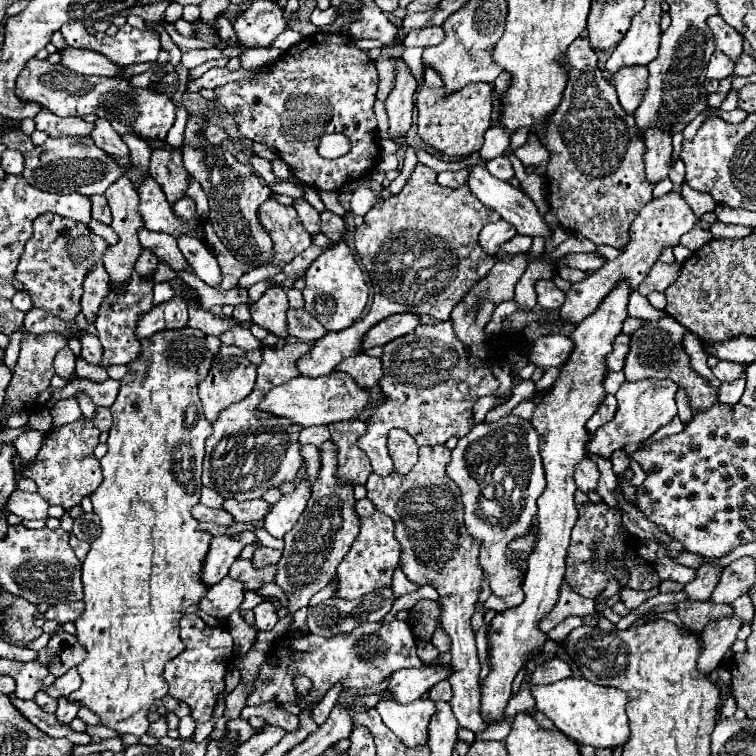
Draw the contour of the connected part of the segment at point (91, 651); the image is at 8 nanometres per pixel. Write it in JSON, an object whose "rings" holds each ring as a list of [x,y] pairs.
{"rings":[[[182,328],[182,330],[162,330],[156,332],[150,338],[140,340],[142,350],[140,356],[130,364],[130,372],[136,374],[136,378],[126,378],[122,380],[122,388],[120,394],[114,402],[112,416],[114,416],[114,424],[110,428],[110,436],[108,436],[108,454],[100,460],[102,462],[102,472],[104,472],[104,480],[102,484],[96,488],[96,492],[90,496],[92,504],[94,504],[94,512],[98,514],[100,522],[102,522],[102,534],[90,544],[90,552],[82,564],[82,584],[84,584],[84,612],[80,614],[80,620],[74,622],[76,626],[76,638],[78,642],[86,648],[86,658],[84,662],[78,666],[78,672],[82,676],[82,686],[80,690],[72,692],[72,696],[68,696],[68,700],[78,702],[80,706],[92,710],[98,718],[100,718],[100,726],[106,726],[110,730],[116,730],[118,736],[124,734],[132,734],[132,736],[142,736],[148,730],[148,712],[150,706],[154,704],[156,698],[164,698],[168,694],[168,682],[164,680],[164,666],[176,658],[186,646],[178,636],[178,622],[184,616],[184,610],[188,606],[200,604],[200,600],[206,596],[206,586],[200,582],[198,572],[204,564],[204,556],[210,548],[210,540],[212,534],[208,532],[198,532],[196,526],[198,522],[192,518],[192,506],[198,504],[200,500],[200,476],[202,476],[202,458],[204,458],[204,442],[206,438],[212,434],[212,424],[204,418],[204,408],[202,402],[198,398],[198,380],[204,380],[214,356],[220,350],[220,340],[216,336],[208,336],[200,330],[192,330],[192,328]]]}

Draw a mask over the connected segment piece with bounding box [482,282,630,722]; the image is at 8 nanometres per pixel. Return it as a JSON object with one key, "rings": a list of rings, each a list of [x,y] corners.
{"rings":[[[618,284],[598,306],[594,314],[584,318],[576,330],[570,334],[574,340],[574,350],[570,360],[562,366],[558,380],[552,390],[542,398],[540,406],[534,408],[532,426],[540,432],[540,456],[546,472],[548,486],[544,494],[538,498],[538,544],[532,556],[528,558],[528,572],[524,576],[524,594],[526,600],[518,608],[510,608],[492,618],[490,626],[490,674],[482,682],[482,716],[488,720],[500,722],[504,708],[512,696],[512,680],[526,664],[530,652],[542,648],[546,642],[546,634],[538,630],[538,622],[544,614],[548,614],[556,600],[558,590],[566,572],[566,552],[570,544],[570,532],[578,520],[578,510],[574,504],[574,466],[586,456],[586,444],[590,440],[586,432],[588,418],[596,412],[596,408],[606,398],[604,380],[608,376],[606,356],[612,352],[612,344],[616,336],[622,332],[622,322],[626,318],[630,288],[628,284]]]}

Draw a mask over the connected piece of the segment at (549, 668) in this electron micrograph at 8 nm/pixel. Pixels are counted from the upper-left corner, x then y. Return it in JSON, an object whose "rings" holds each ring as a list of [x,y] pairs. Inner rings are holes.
{"rings":[[[550,658],[542,666],[536,668],[530,682],[532,684],[552,684],[552,682],[558,682],[558,680],[564,680],[570,676],[572,676],[572,670],[562,658]]]}

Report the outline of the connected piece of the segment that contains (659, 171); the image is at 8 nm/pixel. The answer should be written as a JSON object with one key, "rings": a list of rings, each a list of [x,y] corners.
{"rings":[[[648,128],[644,132],[646,140],[646,176],[652,184],[668,176],[668,162],[672,156],[672,136],[670,132],[664,132],[662,128]]]}

